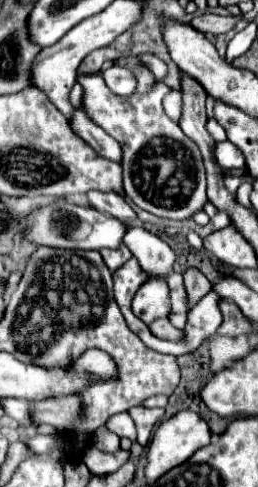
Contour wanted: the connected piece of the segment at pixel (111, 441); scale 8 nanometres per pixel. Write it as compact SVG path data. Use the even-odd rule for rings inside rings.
M103 425L95 431L95 445L104 452L116 452L120 448L120 438Z

